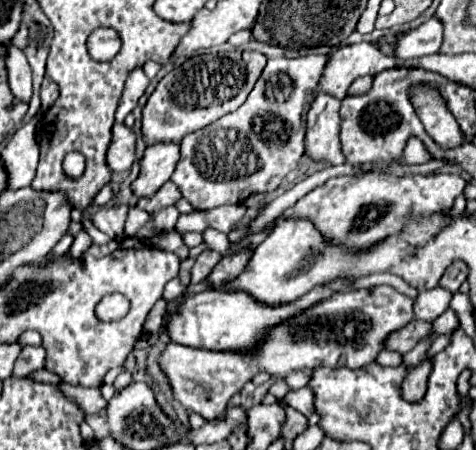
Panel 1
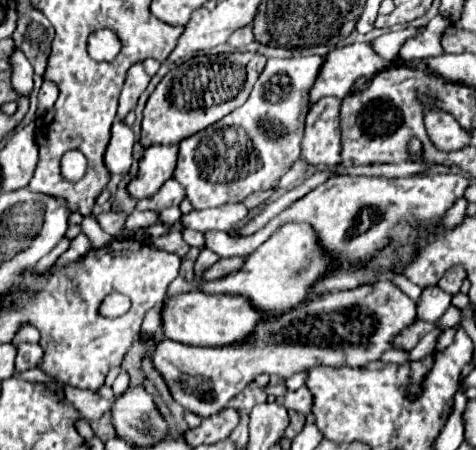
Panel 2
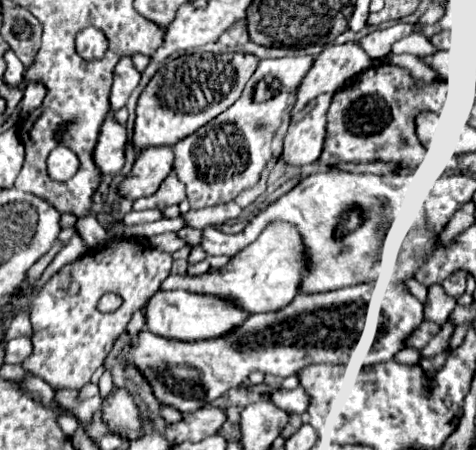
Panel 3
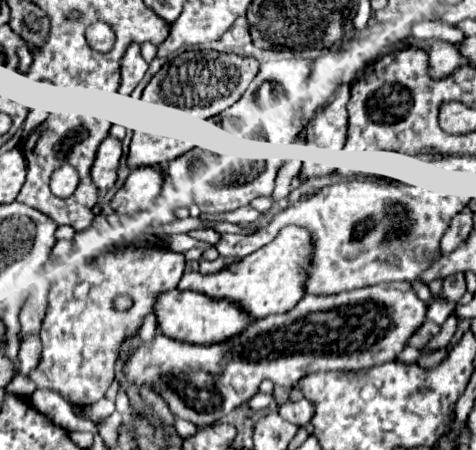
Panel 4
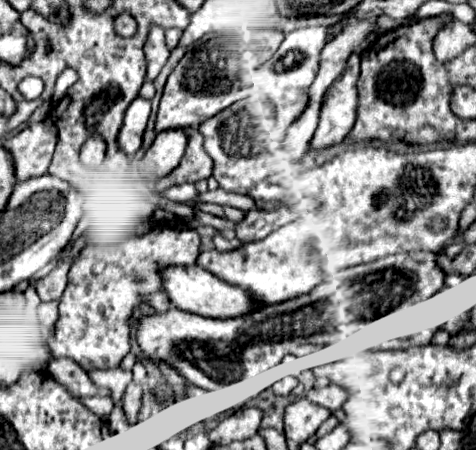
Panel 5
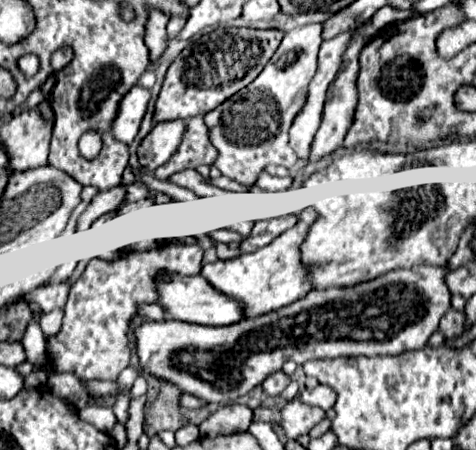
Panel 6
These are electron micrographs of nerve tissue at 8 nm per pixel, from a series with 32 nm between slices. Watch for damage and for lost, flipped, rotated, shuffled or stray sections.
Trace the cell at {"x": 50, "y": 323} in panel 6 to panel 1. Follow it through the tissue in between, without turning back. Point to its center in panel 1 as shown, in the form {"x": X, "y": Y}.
{"x": 32, "y": 358}

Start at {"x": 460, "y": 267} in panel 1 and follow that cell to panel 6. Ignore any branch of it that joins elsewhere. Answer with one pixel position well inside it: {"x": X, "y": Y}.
{"x": 468, "y": 279}

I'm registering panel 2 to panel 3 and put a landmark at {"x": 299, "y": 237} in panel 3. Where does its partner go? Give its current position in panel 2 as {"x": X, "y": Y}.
{"x": 310, "y": 240}

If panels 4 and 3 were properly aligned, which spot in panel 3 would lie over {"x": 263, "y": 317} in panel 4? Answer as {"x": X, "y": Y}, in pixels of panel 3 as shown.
{"x": 250, "y": 313}

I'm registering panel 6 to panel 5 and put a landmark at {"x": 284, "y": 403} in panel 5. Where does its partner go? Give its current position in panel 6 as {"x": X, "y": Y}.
{"x": 278, "y": 402}

